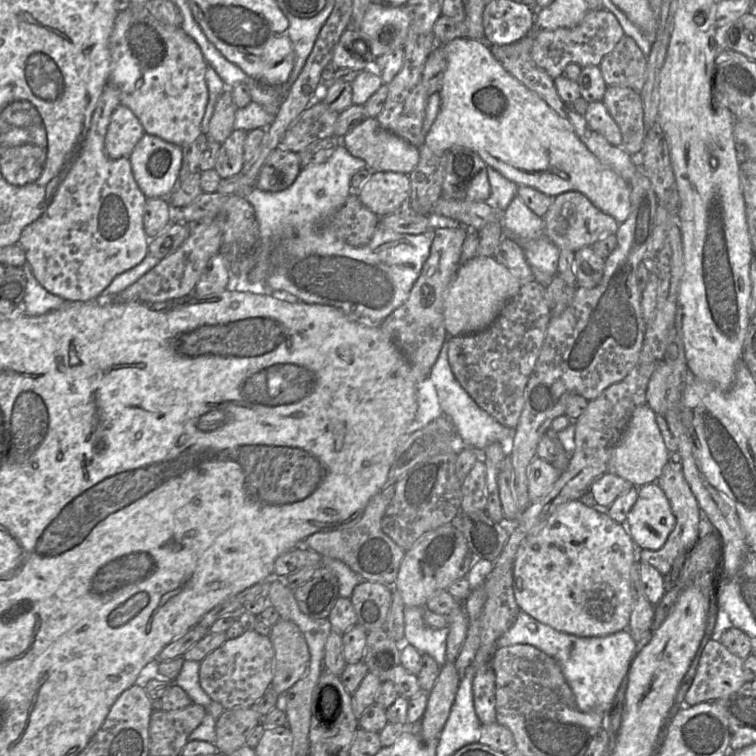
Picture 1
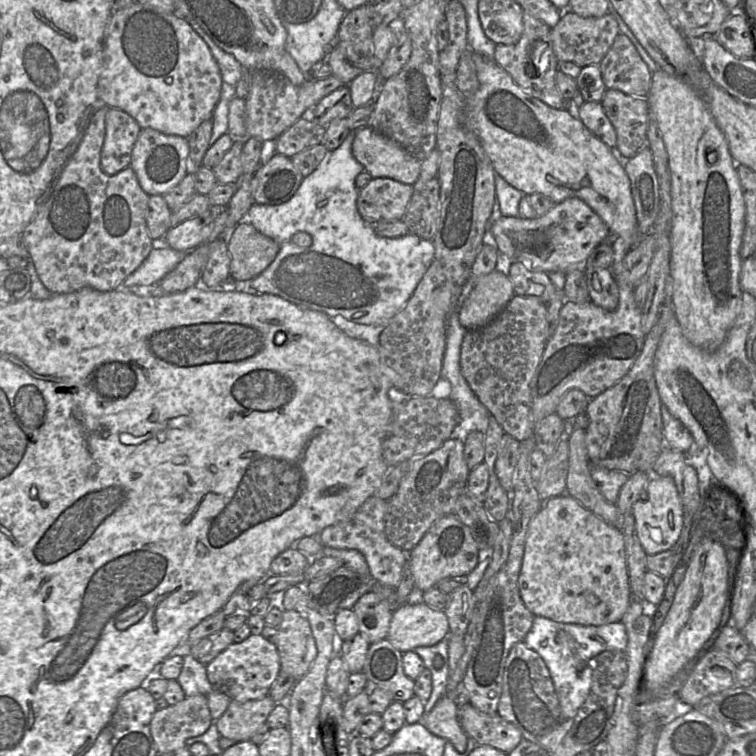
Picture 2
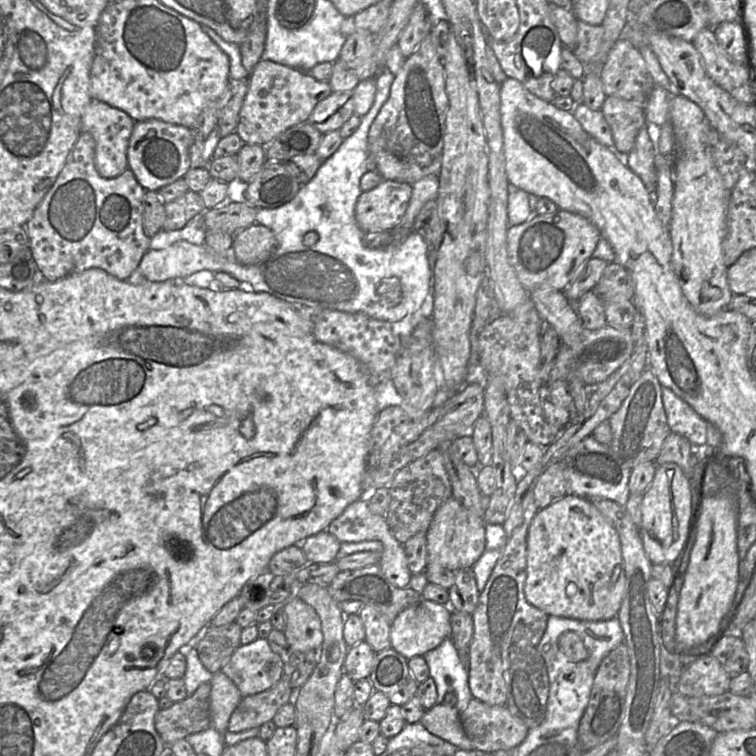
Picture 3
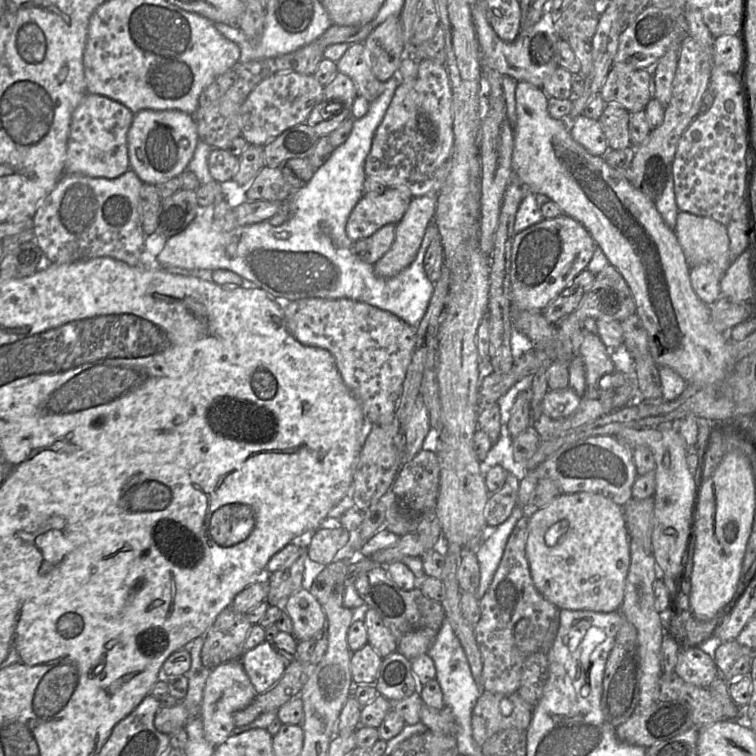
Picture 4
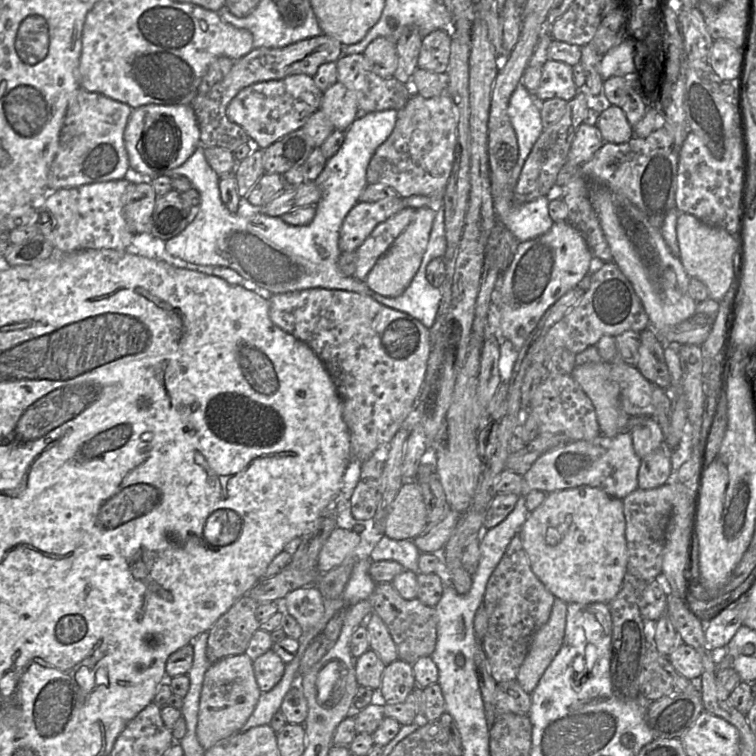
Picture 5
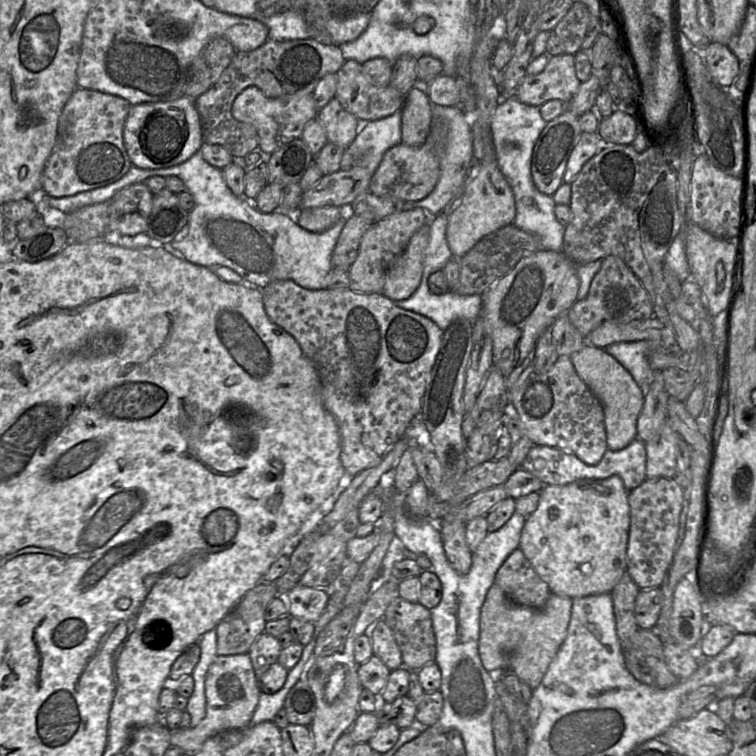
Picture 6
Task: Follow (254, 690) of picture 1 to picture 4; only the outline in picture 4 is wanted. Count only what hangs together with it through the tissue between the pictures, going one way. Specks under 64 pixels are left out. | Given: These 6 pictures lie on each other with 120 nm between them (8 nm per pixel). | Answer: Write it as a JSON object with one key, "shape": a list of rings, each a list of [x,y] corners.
{"shape":[[[268,641],[245,651],[240,661],[257,694],[262,694],[274,686],[287,667],[285,659],[272,648]]]}

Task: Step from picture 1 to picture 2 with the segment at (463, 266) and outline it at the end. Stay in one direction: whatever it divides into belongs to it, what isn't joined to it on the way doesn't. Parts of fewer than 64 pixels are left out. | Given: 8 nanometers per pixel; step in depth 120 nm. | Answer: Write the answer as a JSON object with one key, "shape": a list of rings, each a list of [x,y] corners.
{"shape":[[[495,269],[475,278],[473,289],[459,310],[460,324],[467,331],[486,326],[514,295],[510,278],[501,271]]]}

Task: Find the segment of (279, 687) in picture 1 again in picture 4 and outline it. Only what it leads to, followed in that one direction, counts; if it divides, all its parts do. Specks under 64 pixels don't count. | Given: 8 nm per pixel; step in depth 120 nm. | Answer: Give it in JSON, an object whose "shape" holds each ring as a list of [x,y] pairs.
{"shape":[[[301,588],[284,602],[284,611],[292,620],[292,635],[297,641],[311,638],[326,627],[326,616],[318,600]]]}

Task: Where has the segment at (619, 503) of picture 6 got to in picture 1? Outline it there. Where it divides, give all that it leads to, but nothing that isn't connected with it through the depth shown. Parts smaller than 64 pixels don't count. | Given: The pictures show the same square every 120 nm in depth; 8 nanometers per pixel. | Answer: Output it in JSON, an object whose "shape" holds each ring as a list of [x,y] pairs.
{"shape":[[[572,500],[561,505],[546,521],[532,534],[528,535],[518,548],[513,563],[514,596],[520,610],[535,620],[553,629],[580,637],[602,637],[621,630],[626,630],[632,613],[632,596],[630,590],[630,569],[637,557],[637,547],[625,524],[618,523],[608,516],[606,510],[596,509],[592,504],[582,500]]]}

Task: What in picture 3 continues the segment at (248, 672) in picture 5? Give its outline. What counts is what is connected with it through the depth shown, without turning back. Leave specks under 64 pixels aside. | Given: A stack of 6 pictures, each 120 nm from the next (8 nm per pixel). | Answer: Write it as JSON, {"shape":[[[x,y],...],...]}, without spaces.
{"shape":[[[222,671],[213,674],[210,685],[211,727],[223,735],[228,731],[229,719],[243,696],[234,682]]]}

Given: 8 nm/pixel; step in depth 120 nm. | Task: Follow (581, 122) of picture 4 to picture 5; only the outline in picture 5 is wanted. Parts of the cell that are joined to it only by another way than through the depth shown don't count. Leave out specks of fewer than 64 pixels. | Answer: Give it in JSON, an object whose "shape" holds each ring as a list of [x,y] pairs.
{"shape":[[[582,123],[571,144],[567,160],[568,163],[570,165],[581,166],[590,160],[604,143],[597,126]]]}

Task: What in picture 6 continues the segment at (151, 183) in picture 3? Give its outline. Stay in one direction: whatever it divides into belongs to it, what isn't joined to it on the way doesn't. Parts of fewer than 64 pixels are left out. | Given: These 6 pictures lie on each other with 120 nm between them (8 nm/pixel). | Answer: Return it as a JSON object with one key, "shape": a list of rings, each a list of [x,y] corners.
{"shape":[[[184,95],[173,101],[132,105],[124,124],[123,142],[132,166],[140,169],[169,168],[185,162],[203,144],[194,100]]]}

